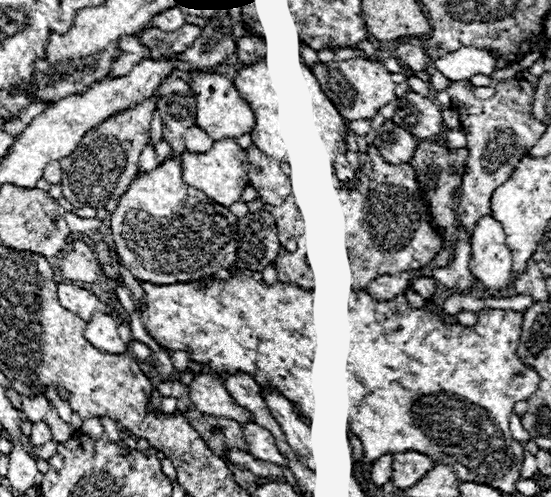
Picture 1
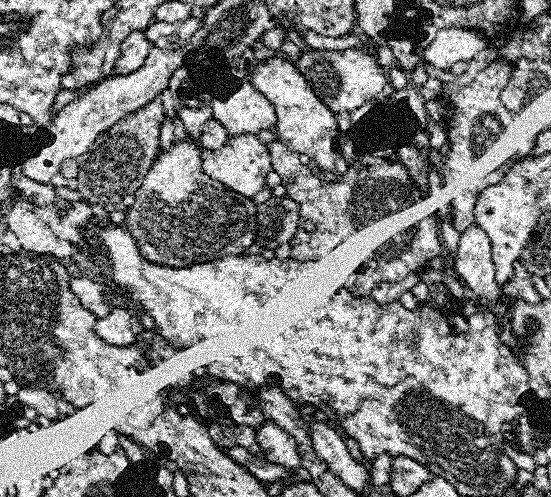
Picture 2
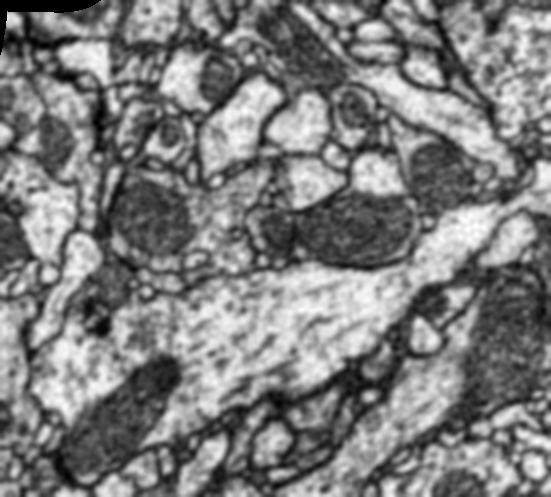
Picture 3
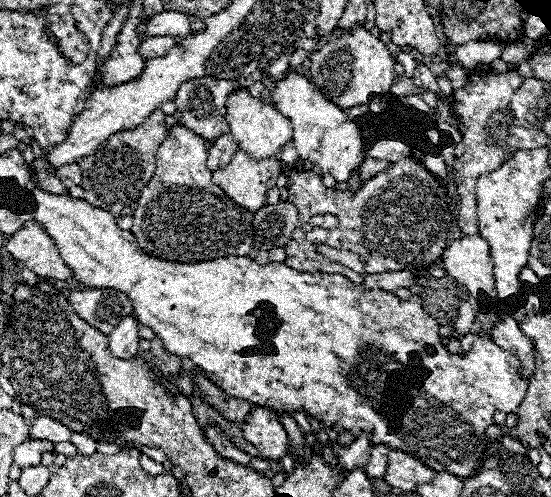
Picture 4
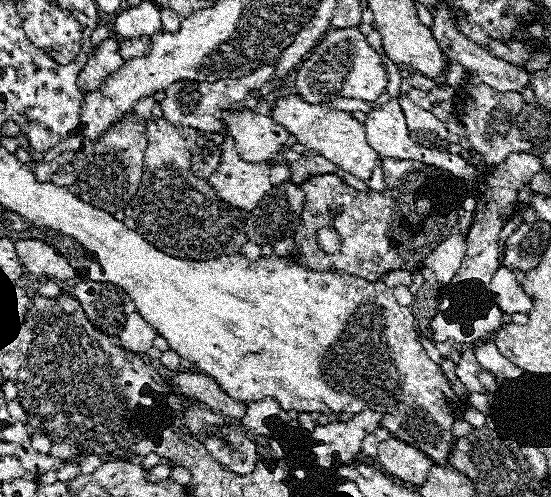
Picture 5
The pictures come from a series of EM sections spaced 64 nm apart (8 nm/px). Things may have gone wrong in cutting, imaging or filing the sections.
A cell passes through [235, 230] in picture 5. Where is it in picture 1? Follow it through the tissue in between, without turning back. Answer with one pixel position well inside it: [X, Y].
[163, 232]

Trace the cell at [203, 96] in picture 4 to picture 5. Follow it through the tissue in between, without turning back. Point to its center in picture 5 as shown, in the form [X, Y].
[199, 105]

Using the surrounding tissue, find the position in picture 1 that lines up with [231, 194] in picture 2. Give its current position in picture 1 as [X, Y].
[213, 205]

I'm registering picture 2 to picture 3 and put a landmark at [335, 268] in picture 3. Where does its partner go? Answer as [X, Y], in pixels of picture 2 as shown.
[211, 262]

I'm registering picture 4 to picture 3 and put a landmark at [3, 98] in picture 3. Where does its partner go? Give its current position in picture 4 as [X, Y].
[550, 96]

